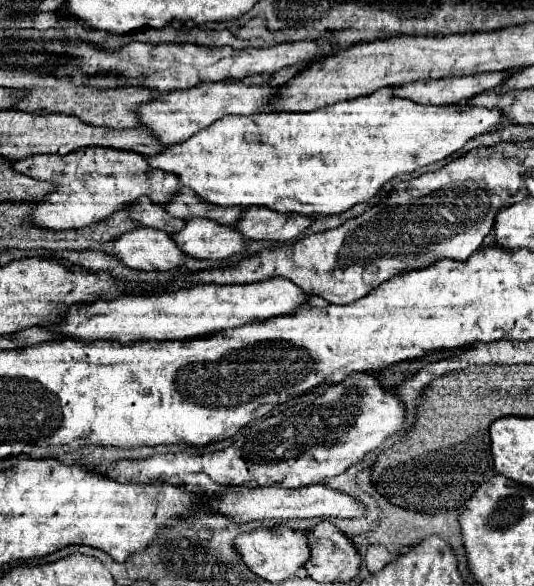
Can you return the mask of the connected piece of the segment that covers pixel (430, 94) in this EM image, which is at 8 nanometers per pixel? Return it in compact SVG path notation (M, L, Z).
M488 72L458 78L440 78L426 82L412 82L394 88L396 98L410 98L418 104L430 106L452 106L470 100L480 92L490 92L500 86L510 72Z

